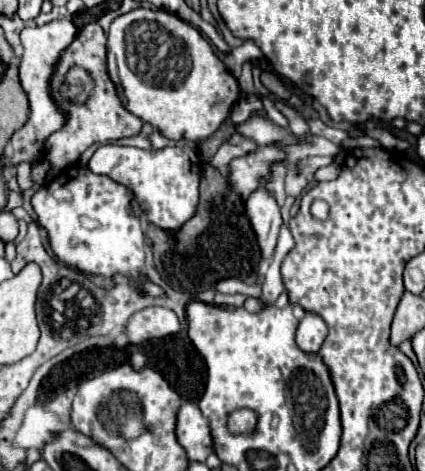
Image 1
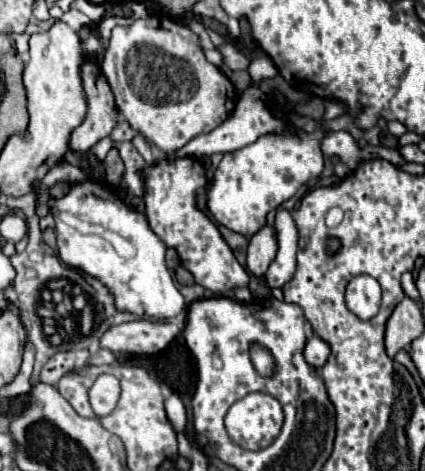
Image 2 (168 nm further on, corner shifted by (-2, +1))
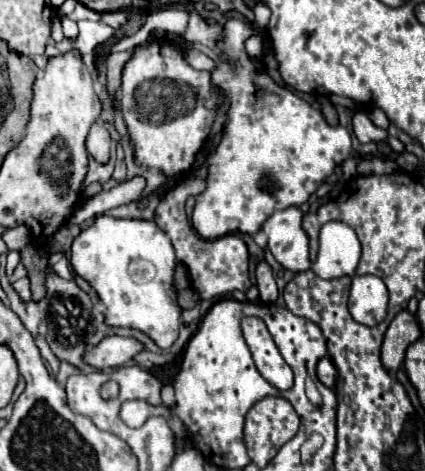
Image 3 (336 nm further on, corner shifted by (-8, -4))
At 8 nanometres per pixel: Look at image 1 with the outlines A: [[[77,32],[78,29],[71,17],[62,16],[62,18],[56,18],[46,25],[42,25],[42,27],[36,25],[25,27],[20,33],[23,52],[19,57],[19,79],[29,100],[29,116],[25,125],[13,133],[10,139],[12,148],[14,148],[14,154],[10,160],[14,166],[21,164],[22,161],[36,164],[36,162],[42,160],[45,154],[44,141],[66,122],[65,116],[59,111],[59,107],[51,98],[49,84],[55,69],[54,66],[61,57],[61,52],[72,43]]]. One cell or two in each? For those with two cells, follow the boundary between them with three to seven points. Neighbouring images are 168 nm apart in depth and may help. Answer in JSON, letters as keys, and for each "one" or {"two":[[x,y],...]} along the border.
{"A":"one"}

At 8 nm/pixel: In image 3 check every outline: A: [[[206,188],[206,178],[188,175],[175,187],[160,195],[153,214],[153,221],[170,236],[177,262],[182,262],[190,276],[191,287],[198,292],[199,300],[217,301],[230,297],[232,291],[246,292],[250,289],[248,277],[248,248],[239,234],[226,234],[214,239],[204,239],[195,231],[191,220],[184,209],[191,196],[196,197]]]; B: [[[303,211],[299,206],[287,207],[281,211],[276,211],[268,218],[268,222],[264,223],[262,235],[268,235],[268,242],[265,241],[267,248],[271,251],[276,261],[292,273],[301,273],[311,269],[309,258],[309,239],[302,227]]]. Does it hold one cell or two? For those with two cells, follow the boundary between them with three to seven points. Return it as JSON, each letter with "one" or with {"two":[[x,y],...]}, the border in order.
{"A":"one","B":"one"}

